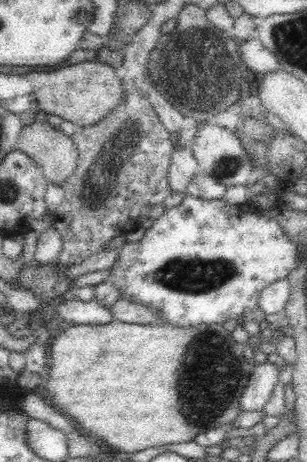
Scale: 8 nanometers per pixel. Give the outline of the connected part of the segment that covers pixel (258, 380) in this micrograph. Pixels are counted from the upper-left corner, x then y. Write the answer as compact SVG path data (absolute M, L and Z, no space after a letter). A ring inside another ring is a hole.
M254 364L250 382L239 402L241 412L262 411L272 397L274 388L279 380L279 371L276 366L266 364Z

